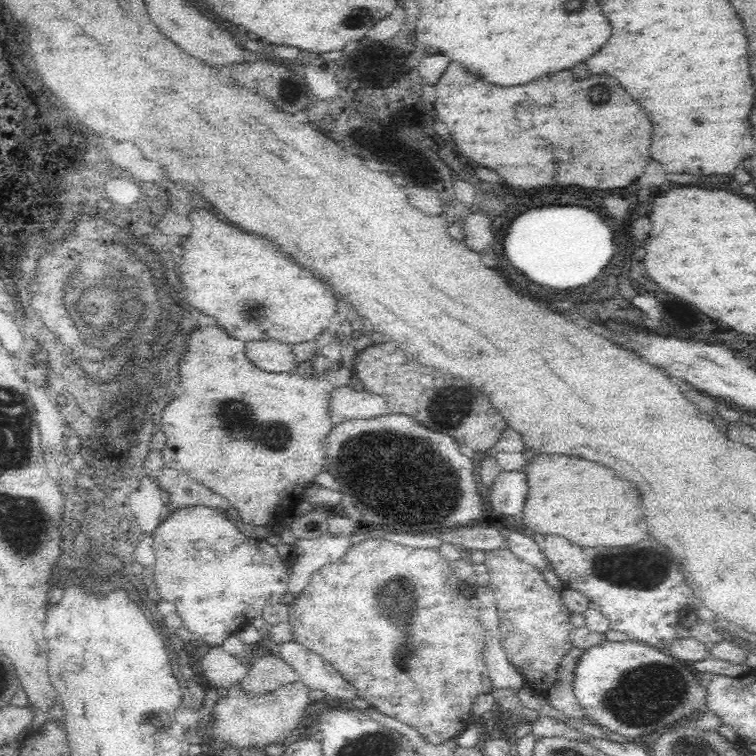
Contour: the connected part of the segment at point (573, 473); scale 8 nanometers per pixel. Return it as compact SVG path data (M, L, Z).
M542 454L535 456L523 473L528 483L528 498L516 520L530 533L564 536L582 548L594 546L632 546L646 538L640 494L634 484L622 480L614 470L580 458Z

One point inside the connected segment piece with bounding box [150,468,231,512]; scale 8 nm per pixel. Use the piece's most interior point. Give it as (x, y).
(184, 491)

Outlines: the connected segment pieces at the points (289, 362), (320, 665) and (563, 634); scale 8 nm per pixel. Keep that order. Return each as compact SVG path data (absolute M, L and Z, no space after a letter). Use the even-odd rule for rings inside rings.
M277 340L248 342L246 355L264 372L292 373L298 367L292 346Z
M293 640L277 647L279 656L294 668L299 680L310 690L322 690L325 696L336 700L353 701L359 697L356 687L344 680L344 677L318 654Z
M508 548L485 551L483 562L490 575L487 586L492 589L493 597L498 602L512 602L512 604L498 604L500 614L500 634L502 648L505 650L508 662L526 680L525 686L538 697L545 699L558 685L559 664L574 648L571 634L576 630L570 621L570 610L560 599L560 590L550 587L542 572L534 566L519 560Z

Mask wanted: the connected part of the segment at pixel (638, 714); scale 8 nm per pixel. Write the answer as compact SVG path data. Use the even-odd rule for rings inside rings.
M630 639L623 642L606 641L602 644L593 646L591 649L585 649L582 653L575 668L573 691L580 706L582 706L584 711L586 711L586 717L588 717L588 720L598 726L598 728L601 728L604 732L610 730L610 732L615 732L630 738L655 732L662 733L664 730L668 730L673 728L673 726L680 724L679 722L682 721L682 718L690 718L690 720L687 720L686 722L696 722L695 720L691 721L691 718L699 718L700 720L700 716L704 716L704 712L710 710L707 707L707 690L700 684L699 679L696 680L696 678L694 678L694 674L697 673L693 669L690 670L688 666L690 666L690 664L684 663L677 658L670 657L665 653L665 651L654 648L653 646L642 644L641 642L631 641Z

